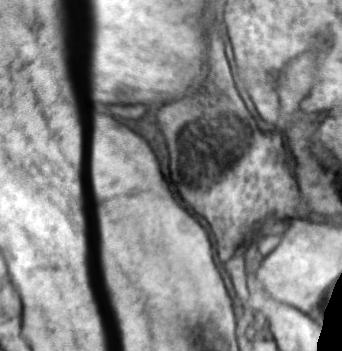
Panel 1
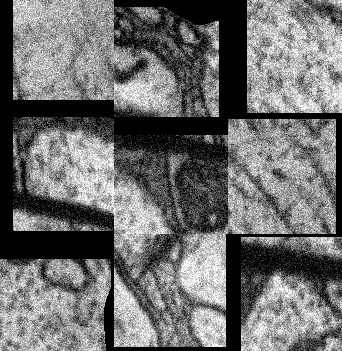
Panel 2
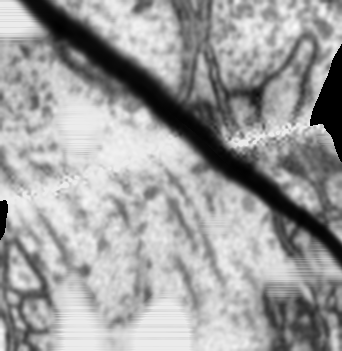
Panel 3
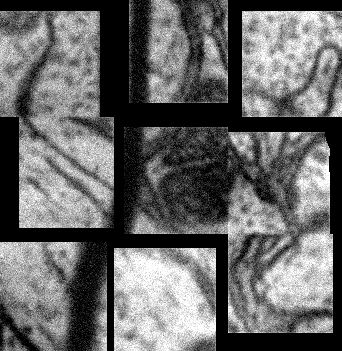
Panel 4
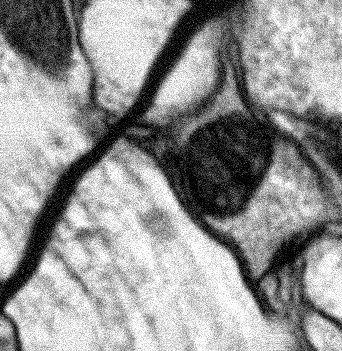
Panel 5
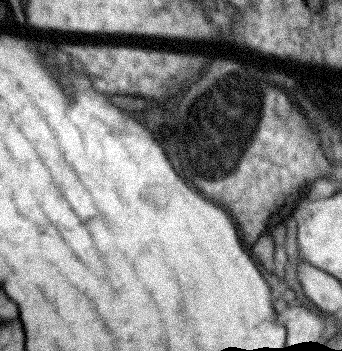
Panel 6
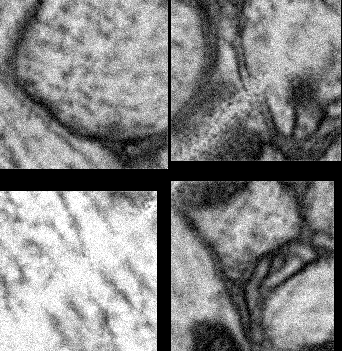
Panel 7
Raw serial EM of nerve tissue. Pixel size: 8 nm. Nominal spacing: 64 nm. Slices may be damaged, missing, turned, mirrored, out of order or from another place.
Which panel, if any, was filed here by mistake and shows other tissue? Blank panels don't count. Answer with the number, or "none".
none

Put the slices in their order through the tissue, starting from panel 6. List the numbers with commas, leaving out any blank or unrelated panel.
6, 5, 2, 1, 3, 4, 7

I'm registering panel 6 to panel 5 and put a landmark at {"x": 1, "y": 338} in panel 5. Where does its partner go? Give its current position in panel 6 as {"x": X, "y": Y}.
{"x": 6, "y": 322}

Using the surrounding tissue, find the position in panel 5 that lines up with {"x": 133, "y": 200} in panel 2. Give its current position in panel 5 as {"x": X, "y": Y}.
{"x": 141, "y": 166}

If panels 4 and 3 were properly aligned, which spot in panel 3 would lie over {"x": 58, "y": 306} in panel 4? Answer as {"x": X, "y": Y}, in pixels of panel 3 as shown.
{"x": 65, "y": 229}

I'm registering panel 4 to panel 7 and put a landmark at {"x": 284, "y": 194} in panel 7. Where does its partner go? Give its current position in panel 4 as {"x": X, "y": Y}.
{"x": 264, "y": 201}

